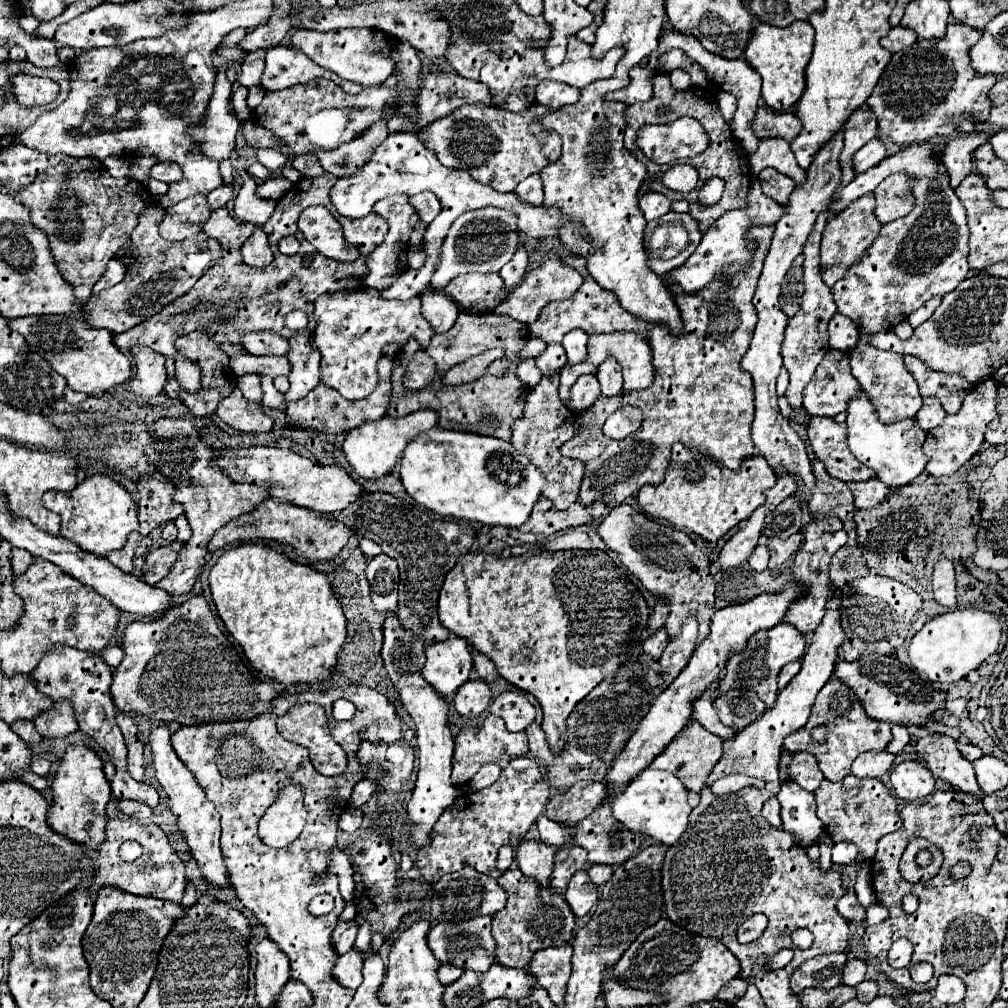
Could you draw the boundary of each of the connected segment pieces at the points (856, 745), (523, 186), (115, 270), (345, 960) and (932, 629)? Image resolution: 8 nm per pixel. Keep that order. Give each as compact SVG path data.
M831 678L817 694L809 722L799 728L799 732L789 734L783 748L789 752L811 752L817 758L825 778L839 782L851 772L851 762L855 760L855 756L859 756L861 752L881 752L889 744L889 726L889 722L869 718L853 690L843 682Z
M537 174L527 176L525 180L519 182L519 186L515 188L517 196L529 204L543 204L543 186L541 186L541 178Z
M113 258L109 264L107 264L107 272L99 278L99 282L93 286L93 292L101 292L101 290L107 290L115 284L119 284L123 278L125 278L125 272L123 270L123 262L119 262L119 258Z
M351 948L347 954L339 956L333 968L337 982L341 982L345 988L357 990L361 984L361 962L363 962L363 954L357 948Z
M965 608L949 614L935 616L927 622L909 644L911 666L929 682L955 682L965 678L983 660L987 660L999 646L1001 624L999 620L983 610Z

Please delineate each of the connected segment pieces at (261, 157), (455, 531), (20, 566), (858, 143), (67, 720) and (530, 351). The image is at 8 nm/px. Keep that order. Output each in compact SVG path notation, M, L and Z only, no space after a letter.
M271 148L257 150L257 160L259 160L265 168L269 168L269 170L273 170L273 172L279 172L279 170L285 166L285 162L287 162L287 158L285 158L281 152L271 150Z
M363 492L349 508L331 514L345 526L355 530L357 538L369 538L377 542L383 554L391 556L399 564L399 606L397 618L401 626L423 638L425 644L445 642L449 632L437 618L437 596L447 572L455 566L457 558L465 554L475 542L475 532L467 524L455 524L443 520L417 504L405 504L387 492Z
M13 548L13 550L11 550L11 566L13 566L15 576L23 574L25 568L31 564L31 560L33 560L33 556L27 554L27 550L15 550L15 548Z
M861 106L859 110L855 110L847 124L845 124L845 148L841 152L841 186L845 186L847 182L851 182L855 178L853 168L851 168L851 158L853 154L865 146L869 140L873 140L877 136L877 118L875 112L867 106Z
M67 700L57 702L53 710L35 718L35 728L43 738L63 738L77 730L73 708Z
M531 338L529 342L527 342L527 346L519 352L519 360L525 360L525 358L535 358L539 352L543 352L545 350L545 342L541 342L541 340L537 340L537 338Z

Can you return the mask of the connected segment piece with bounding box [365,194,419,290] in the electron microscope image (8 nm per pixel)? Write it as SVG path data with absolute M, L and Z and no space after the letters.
M395 194L389 198L383 198L381 202L377 202L373 206L373 212L383 216L389 222L389 232L383 240L383 244L379 244L379 248L375 248L369 258L367 258L367 266L369 266L369 274L365 276L365 284L369 288L381 290L391 286L391 278L399 276L401 272L407 270L407 252L409 249L409 234L413 230L413 226L419 222L419 214L415 214L415 208L409 204L409 196L405 194Z

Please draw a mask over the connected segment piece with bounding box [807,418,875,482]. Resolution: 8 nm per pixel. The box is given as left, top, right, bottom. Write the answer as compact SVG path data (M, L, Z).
M813 418L807 430L809 444L815 456L825 464L829 476L843 482L867 480L875 472L863 466L847 446L847 426L837 424L833 418Z

